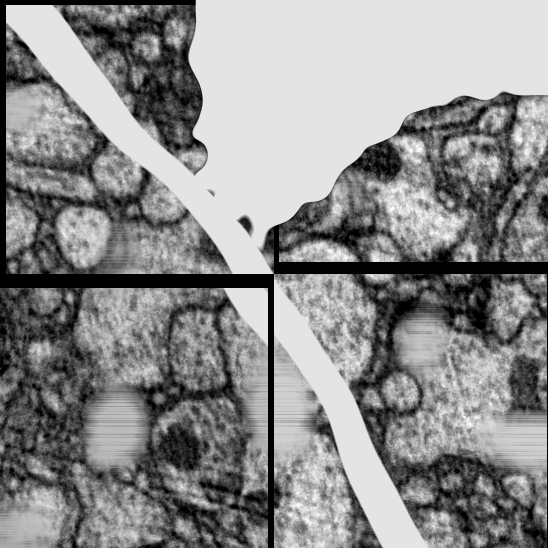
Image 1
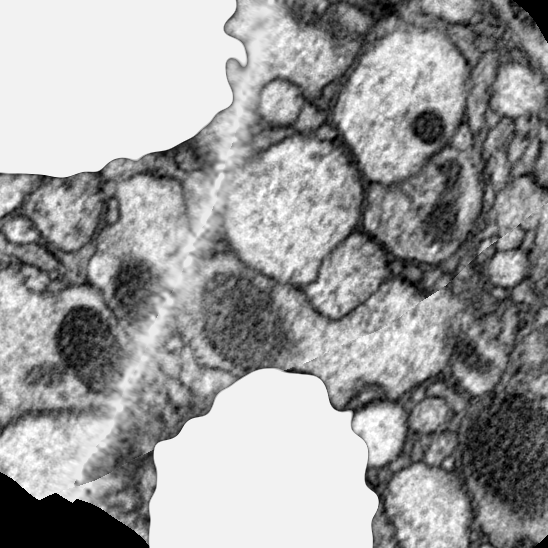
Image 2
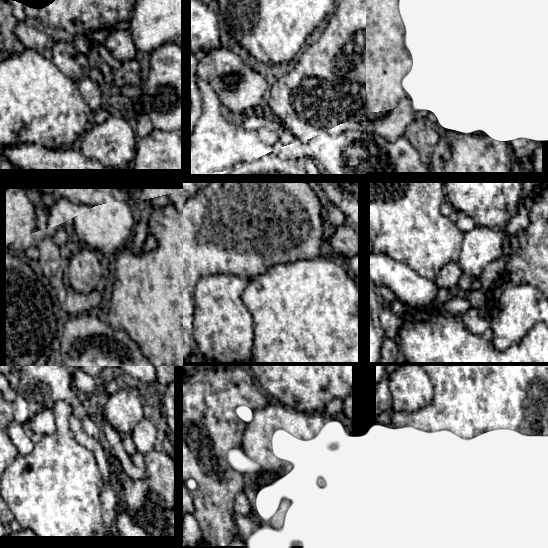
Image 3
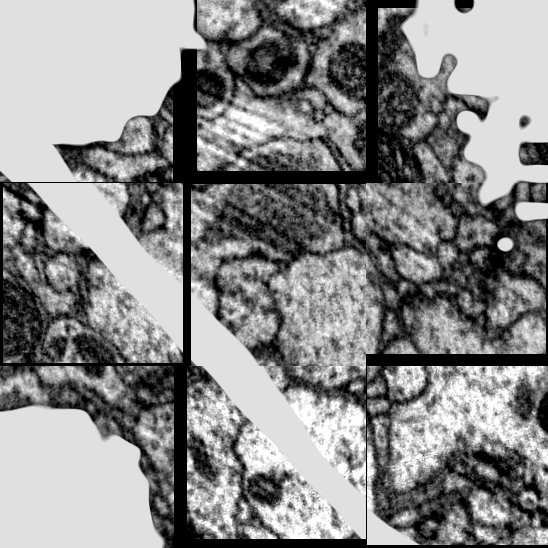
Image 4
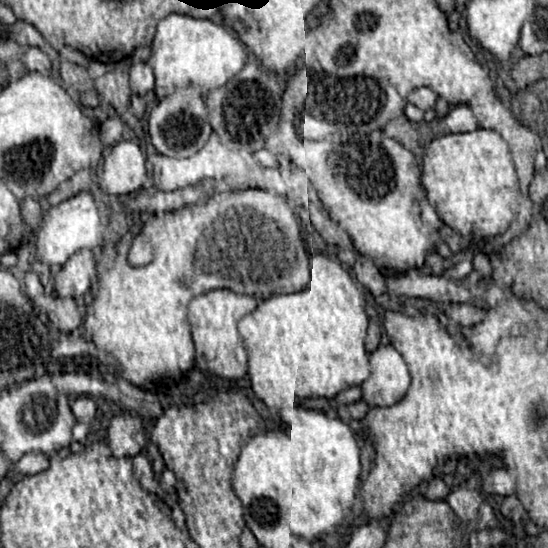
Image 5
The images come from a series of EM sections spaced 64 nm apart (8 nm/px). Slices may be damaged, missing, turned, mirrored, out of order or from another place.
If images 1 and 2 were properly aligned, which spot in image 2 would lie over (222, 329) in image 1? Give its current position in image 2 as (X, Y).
(314, 273)

